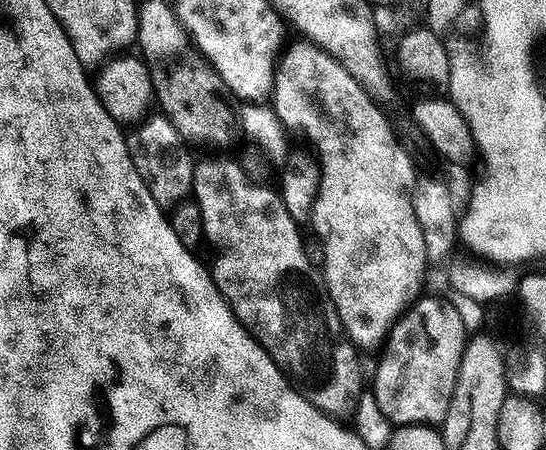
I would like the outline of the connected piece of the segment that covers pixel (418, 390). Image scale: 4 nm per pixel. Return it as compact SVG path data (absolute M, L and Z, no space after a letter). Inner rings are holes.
M421 295L416 303L397 320L389 332L383 345L384 357L376 368L376 381L371 391L376 397L382 414L393 426L401 424L431 424L443 425L446 414L450 410L450 398L454 394L454 386L458 382L458 366L462 362L466 333L458 311L440 296Z

